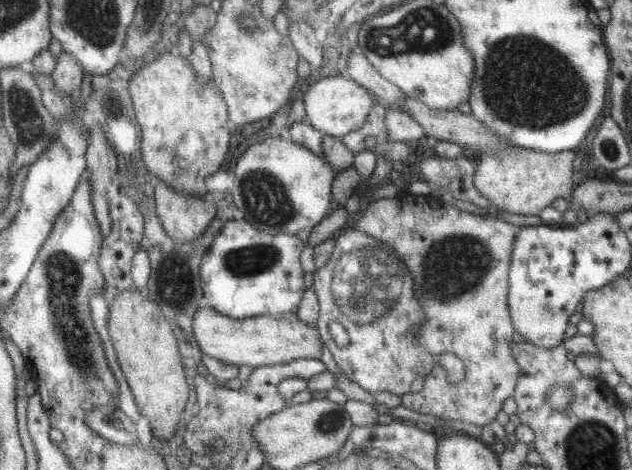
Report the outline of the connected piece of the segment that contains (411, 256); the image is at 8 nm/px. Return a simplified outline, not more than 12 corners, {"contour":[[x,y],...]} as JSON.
{"contour":[[397,193],[355,229],[394,251],[451,353],[400,407],[483,426],[518,368],[507,306],[519,228]]}

